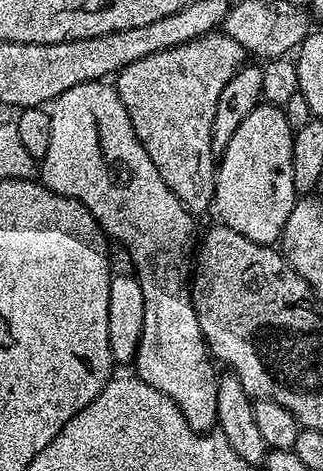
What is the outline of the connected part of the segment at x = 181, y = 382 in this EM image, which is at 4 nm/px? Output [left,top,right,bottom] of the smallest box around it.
[39,80,219,432]

